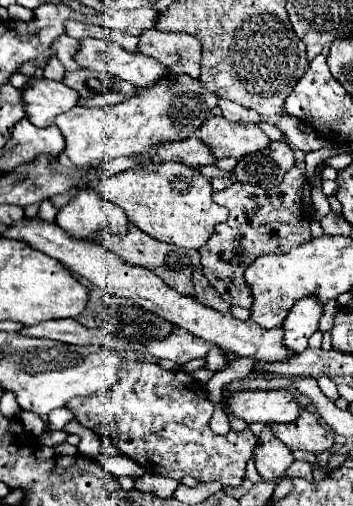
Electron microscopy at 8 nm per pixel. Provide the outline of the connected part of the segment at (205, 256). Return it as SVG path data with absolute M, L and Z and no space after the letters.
M293 166L283 176L283 182L275 188L235 180L227 190L215 192L213 200L229 210L229 218L223 224L215 226L213 236L205 246L199 248L203 274L225 302L241 308L251 308L253 296L243 270L263 254L281 254L311 240L311 184L307 182L305 174L297 166Z

